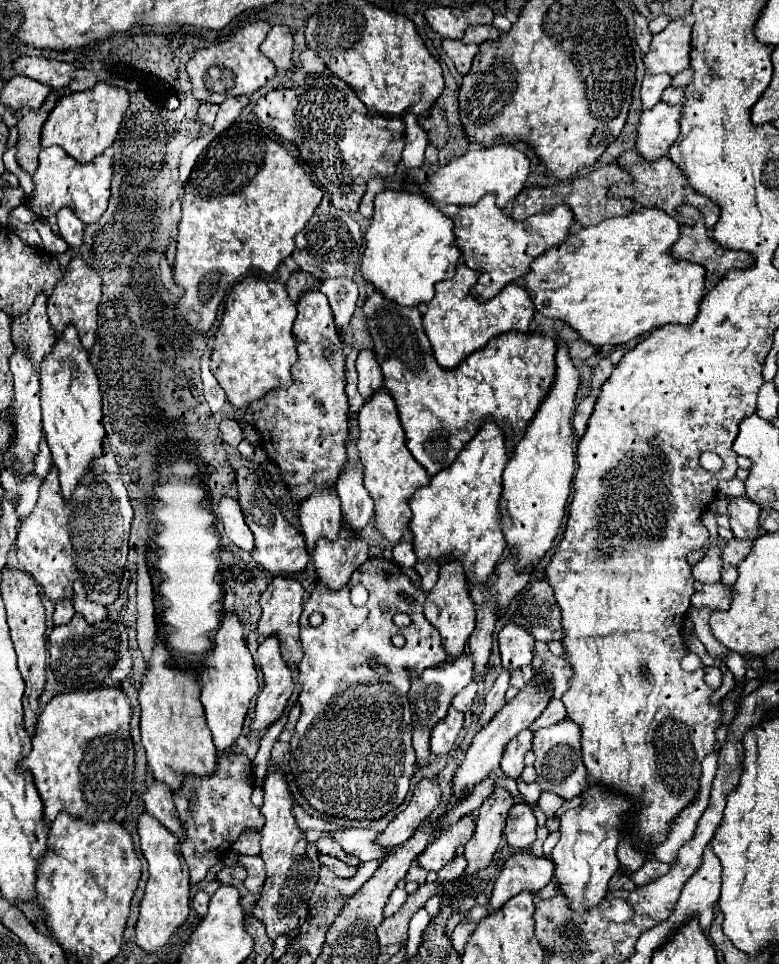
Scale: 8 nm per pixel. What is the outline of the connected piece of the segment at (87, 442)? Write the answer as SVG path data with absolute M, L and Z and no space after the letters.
M69 324L57 340L53 352L41 364L41 408L43 434L59 470L63 498L69 500L81 478L89 472L91 462L103 454L103 412L97 374L89 362L89 352L81 346L77 330Z

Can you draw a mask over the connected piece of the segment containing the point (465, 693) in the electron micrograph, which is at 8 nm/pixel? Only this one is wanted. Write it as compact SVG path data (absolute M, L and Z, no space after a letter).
M471 682L469 686L465 686L465 688L453 698L453 708L461 710L461 712L467 712L467 710L471 708L471 704L473 704L475 694L477 694L477 684Z

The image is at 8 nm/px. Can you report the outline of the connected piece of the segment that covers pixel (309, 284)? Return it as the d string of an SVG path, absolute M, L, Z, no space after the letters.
M299 270L299 272L291 274L291 278L287 280L287 292L289 292L291 300L297 304L305 290L319 290L319 284L321 282L315 276L309 276L309 274Z

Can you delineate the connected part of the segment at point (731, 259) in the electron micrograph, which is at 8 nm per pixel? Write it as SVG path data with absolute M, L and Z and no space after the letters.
M681 206L679 214L693 220L693 226L681 226L679 240L671 246L671 256L675 260L687 260L701 264L707 274L707 282L715 284L727 270L747 268L753 262L753 256L747 252L733 252L719 248L701 220L701 212L693 206Z

